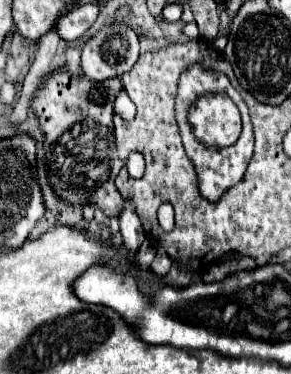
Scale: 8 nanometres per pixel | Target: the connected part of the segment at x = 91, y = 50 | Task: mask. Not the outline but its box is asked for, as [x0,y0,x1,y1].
[82,23,138,81]

